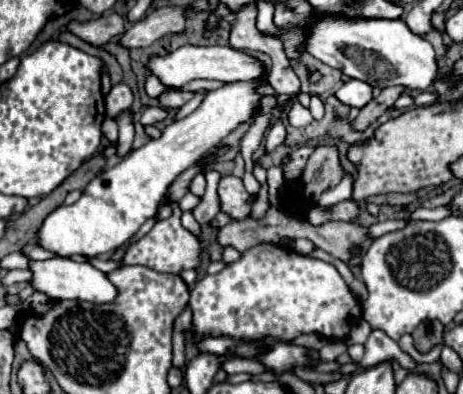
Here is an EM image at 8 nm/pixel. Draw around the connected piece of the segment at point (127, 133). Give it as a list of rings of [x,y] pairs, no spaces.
[[[129,112],[121,114],[121,118],[115,118],[119,124],[119,140],[117,140],[117,156],[125,158],[127,152],[131,150],[133,142],[133,118]]]

